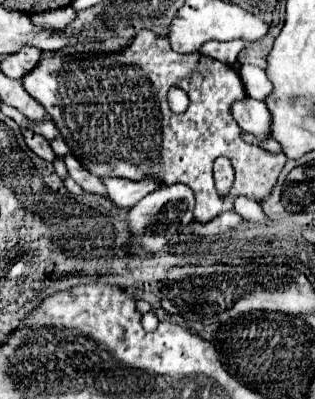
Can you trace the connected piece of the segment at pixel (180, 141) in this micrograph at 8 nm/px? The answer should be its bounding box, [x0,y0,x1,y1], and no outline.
[23,30,285,222]

